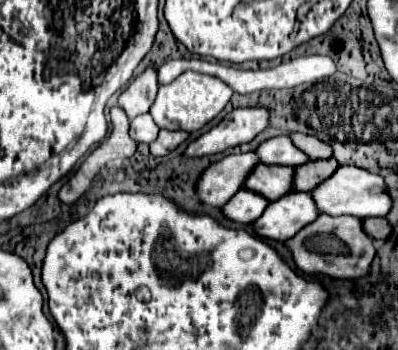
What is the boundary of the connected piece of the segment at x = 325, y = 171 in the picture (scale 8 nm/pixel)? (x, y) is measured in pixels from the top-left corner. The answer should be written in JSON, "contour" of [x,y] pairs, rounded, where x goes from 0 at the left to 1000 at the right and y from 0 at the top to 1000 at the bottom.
{"contour":[[[799,454],[799,460],[774,460],[754,477],[744,477],[739,494],[739,546],[784,546],[799,534],[814,511],[824,511],[844,483],[849,483],[844,454]]]}

